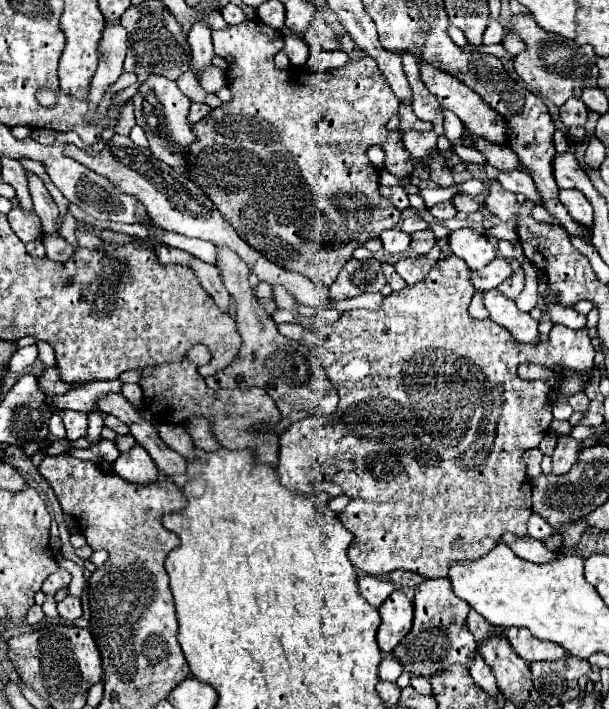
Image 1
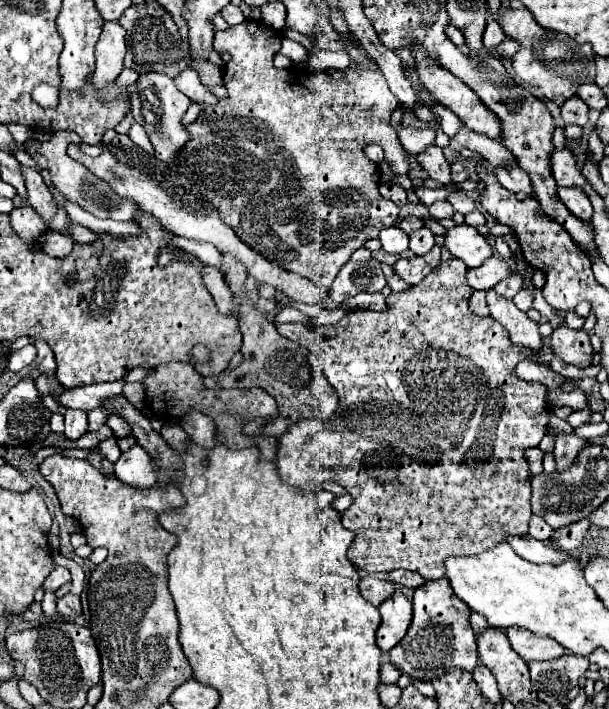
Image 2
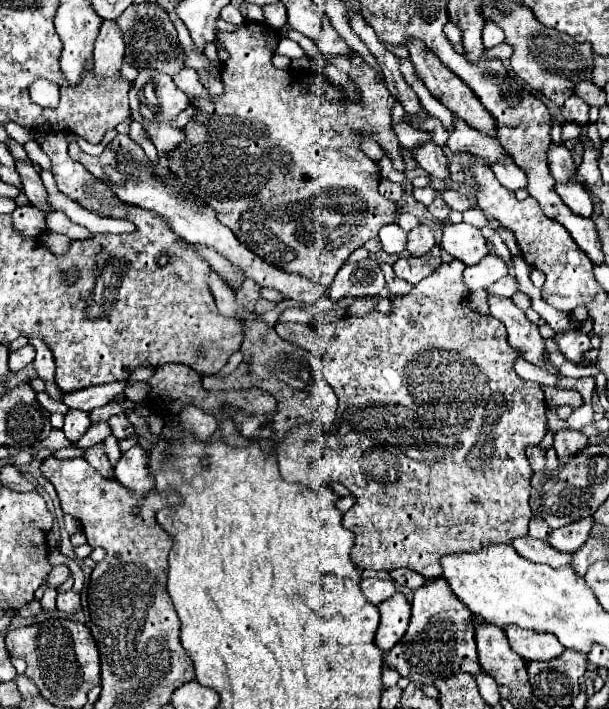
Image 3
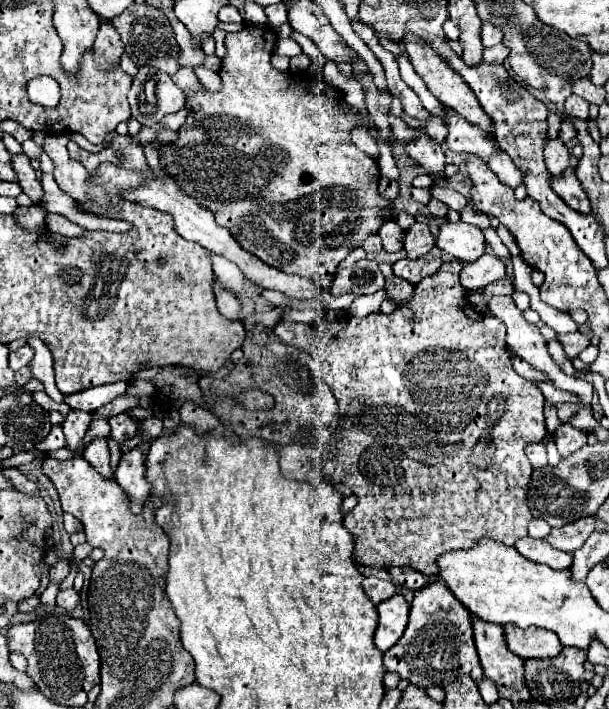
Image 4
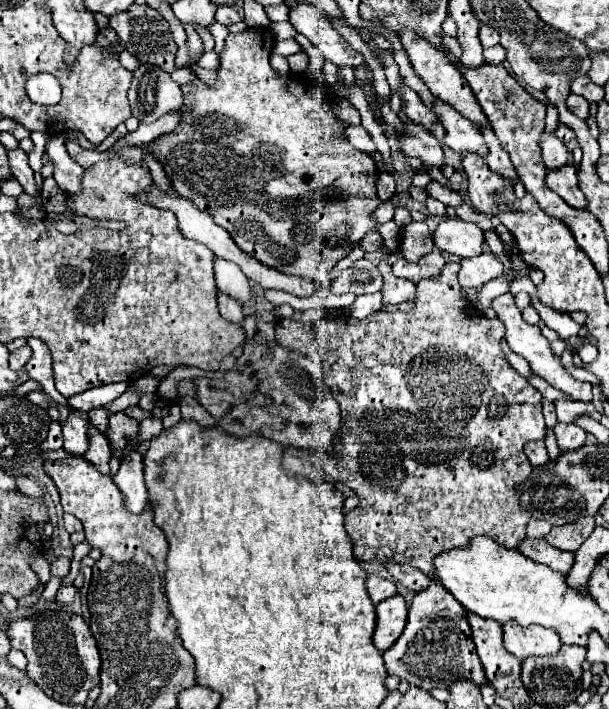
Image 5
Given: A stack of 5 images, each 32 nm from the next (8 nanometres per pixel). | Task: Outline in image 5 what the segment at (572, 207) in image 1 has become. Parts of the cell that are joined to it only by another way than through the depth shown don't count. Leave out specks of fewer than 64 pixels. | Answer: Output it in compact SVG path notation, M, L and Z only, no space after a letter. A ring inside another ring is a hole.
M572 164L548 170L546 172L546 184L550 190L554 190L570 206L584 208L584 194L578 188L578 172Z

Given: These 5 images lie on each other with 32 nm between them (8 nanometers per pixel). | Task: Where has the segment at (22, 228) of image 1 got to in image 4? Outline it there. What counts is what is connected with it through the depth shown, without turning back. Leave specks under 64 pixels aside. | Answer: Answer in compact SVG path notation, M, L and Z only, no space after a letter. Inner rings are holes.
M34 204L34 206L30 206L30 208L18 208L18 210L14 212L14 216L18 218L20 226L24 226L24 228L28 228L28 230L34 230L34 228L44 226L46 210L44 210L42 206Z

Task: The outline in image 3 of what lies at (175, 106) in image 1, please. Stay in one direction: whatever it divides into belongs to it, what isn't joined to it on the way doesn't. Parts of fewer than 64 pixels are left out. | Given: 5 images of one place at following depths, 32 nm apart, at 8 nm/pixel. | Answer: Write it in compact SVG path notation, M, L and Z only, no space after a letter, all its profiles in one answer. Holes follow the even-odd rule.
M144 68L144 70L140 70L138 78L134 80L128 98L130 98L132 118L138 120L150 132L152 142L158 148L158 156L166 156L172 148L176 148L176 144L184 136L180 128L170 126L170 118L188 106L188 96L180 88L176 88L176 84L172 82L172 78L168 74L156 72L152 68Z

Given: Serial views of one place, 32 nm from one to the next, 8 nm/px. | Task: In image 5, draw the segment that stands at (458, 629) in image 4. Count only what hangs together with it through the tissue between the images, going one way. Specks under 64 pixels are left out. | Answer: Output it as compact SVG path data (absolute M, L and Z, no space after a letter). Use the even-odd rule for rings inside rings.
M436 582L418 592L410 604L402 636L384 652L384 662L390 666L390 674L396 674L400 680L422 690L450 688L460 680L474 682L476 686L488 684L464 612L466 610L460 608L460 604L456 604L456 600L452 600L452 596L448 596Z

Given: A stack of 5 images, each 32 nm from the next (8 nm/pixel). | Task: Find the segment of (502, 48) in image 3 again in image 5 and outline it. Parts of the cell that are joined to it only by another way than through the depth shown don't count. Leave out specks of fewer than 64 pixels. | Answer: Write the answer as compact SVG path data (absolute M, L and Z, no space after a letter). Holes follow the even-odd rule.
M496 44L496 46L488 48L488 50L484 50L484 58L486 58L488 64L496 66L496 64L502 64L506 60L506 52L504 52L504 48L500 44Z

